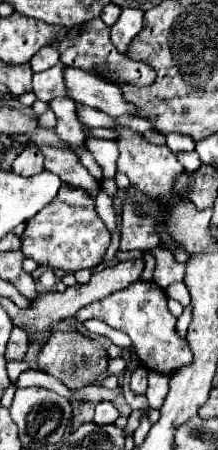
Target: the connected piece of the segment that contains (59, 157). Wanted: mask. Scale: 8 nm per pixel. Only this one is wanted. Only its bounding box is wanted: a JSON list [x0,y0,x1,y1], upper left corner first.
[40,147,100,197]

